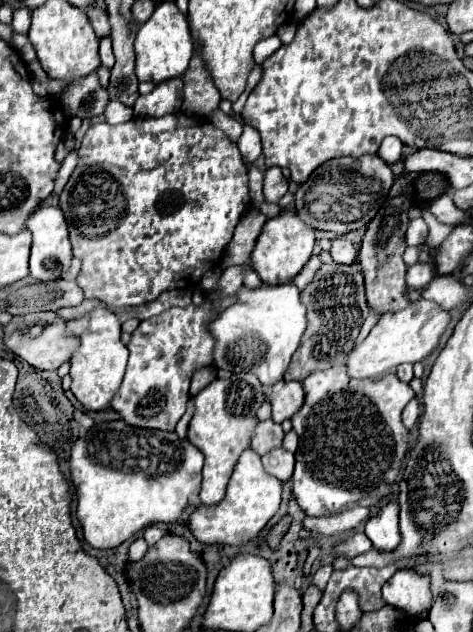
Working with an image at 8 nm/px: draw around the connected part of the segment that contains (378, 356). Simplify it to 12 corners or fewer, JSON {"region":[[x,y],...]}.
{"region":[[428,299],[384,313],[350,353],[382,377],[436,351],[452,313]]}

